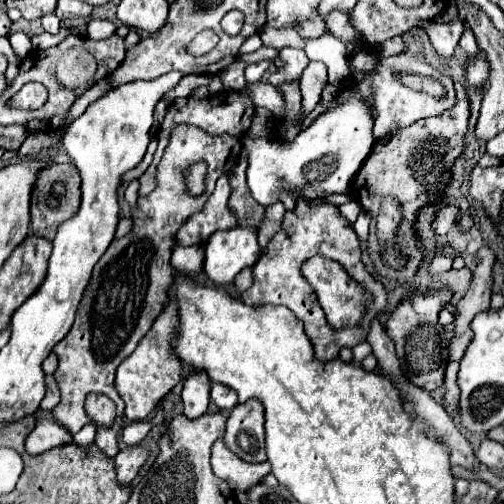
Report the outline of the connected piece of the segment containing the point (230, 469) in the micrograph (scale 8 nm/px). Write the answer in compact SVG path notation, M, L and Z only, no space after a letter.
M222 439L212 445L212 469L224 479L232 491L246 491L254 483L262 481L270 473L270 463L246 463L228 451Z

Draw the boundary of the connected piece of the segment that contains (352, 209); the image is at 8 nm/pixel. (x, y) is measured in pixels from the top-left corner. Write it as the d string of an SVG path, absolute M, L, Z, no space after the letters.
M350 201L350 203L346 203L346 205L340 205L340 211L342 211L342 215L344 215L350 223L354 223L356 217L358 217L358 213L362 211L362 207L360 207L356 201Z

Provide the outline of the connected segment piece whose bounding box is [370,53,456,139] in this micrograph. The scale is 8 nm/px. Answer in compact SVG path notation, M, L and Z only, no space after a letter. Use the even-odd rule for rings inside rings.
M402 53L402 55L394 55L394 57L378 57L376 61L376 69L370 73L372 75L372 93L374 93L374 105L378 109L378 119L374 125L374 137L382 139L388 133L392 133L396 127L406 127L416 123L422 117L430 117L430 115L442 115L444 111L452 109L456 103L456 91L454 91L454 81L450 75L446 75L440 69L430 67L430 63L426 61L426 57L422 53ZM394 71L404 71L404 73L420 73L420 75L428 75L438 79L444 87L446 87L446 97L444 99L434 99L428 97L422 91L412 91L412 89L402 89L402 83L392 75Z

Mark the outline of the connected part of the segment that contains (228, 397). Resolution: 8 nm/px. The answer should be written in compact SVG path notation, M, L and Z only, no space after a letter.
M212 383L210 387L210 399L220 411L232 411L238 405L238 395L230 391L230 387L222 387L220 383Z

